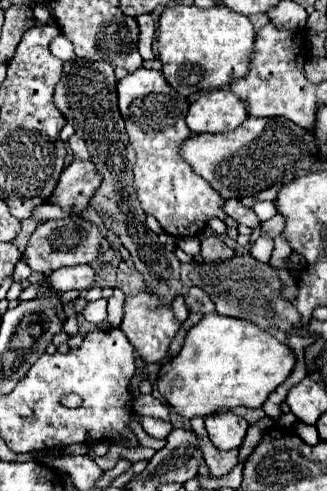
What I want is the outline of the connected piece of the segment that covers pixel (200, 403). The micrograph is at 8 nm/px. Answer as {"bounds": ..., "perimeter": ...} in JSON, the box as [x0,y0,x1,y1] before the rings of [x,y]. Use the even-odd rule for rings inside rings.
{"bounds":[157,314,293,420],"perimeter":[[[207,314],[187,332],[181,352],[161,368],[157,386],[161,396],[189,420],[235,406],[261,408],[267,396],[287,380],[293,366],[291,348],[269,332],[247,320]]]}

